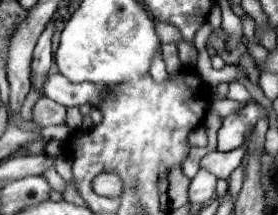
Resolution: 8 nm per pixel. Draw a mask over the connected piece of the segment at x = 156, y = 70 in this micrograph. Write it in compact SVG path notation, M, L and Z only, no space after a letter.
M159 50L159 54L155 54L155 60L153 60L149 72L151 72L151 76L153 76L157 82L165 78L167 70L165 70L165 62L163 62L163 56L161 56L161 50Z

